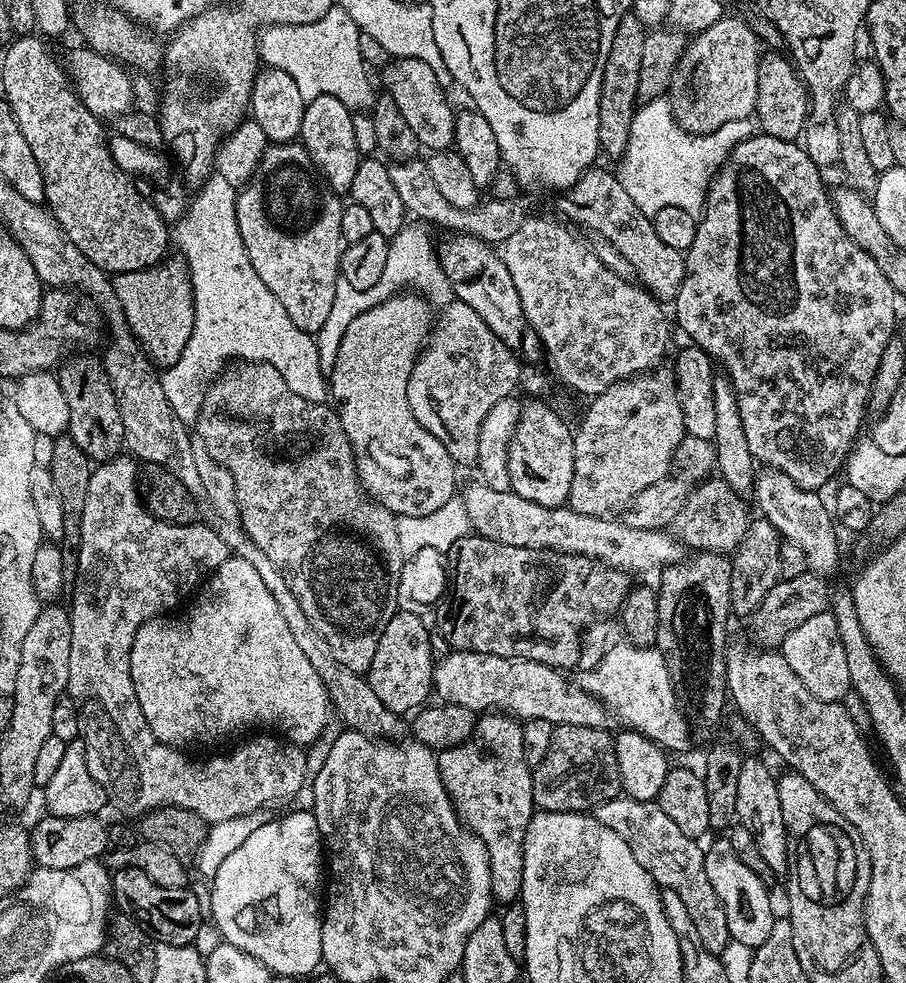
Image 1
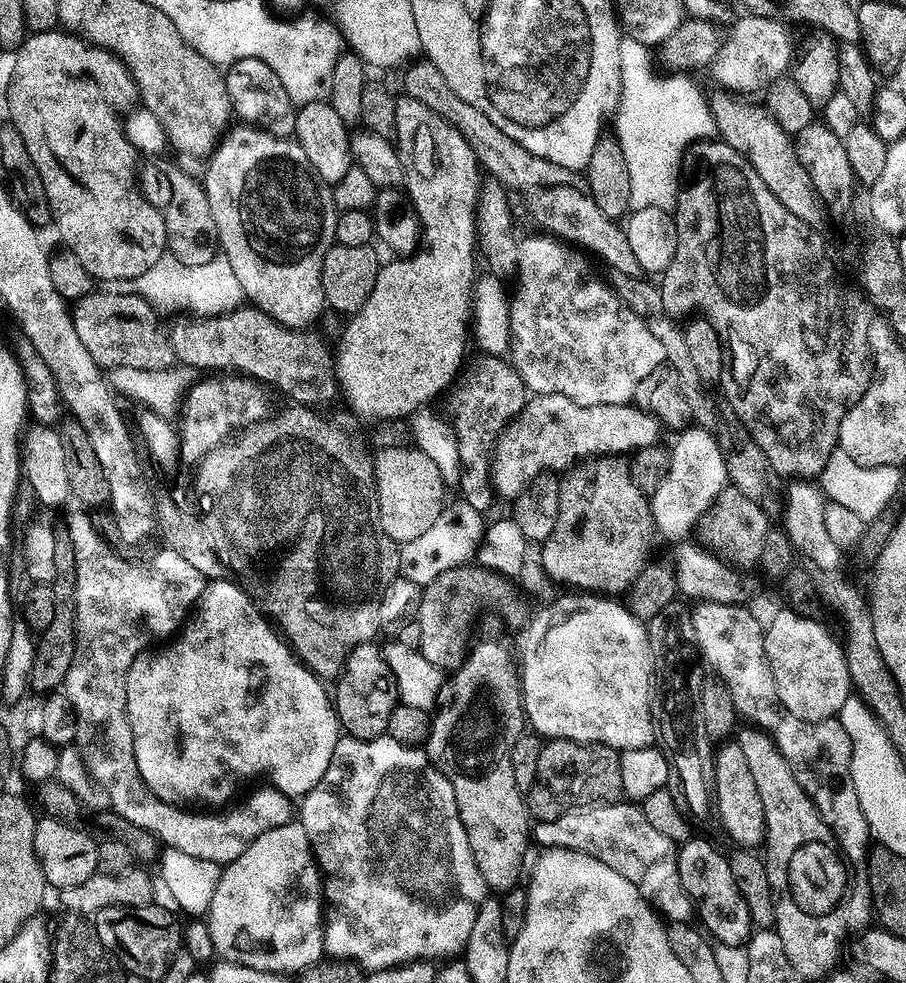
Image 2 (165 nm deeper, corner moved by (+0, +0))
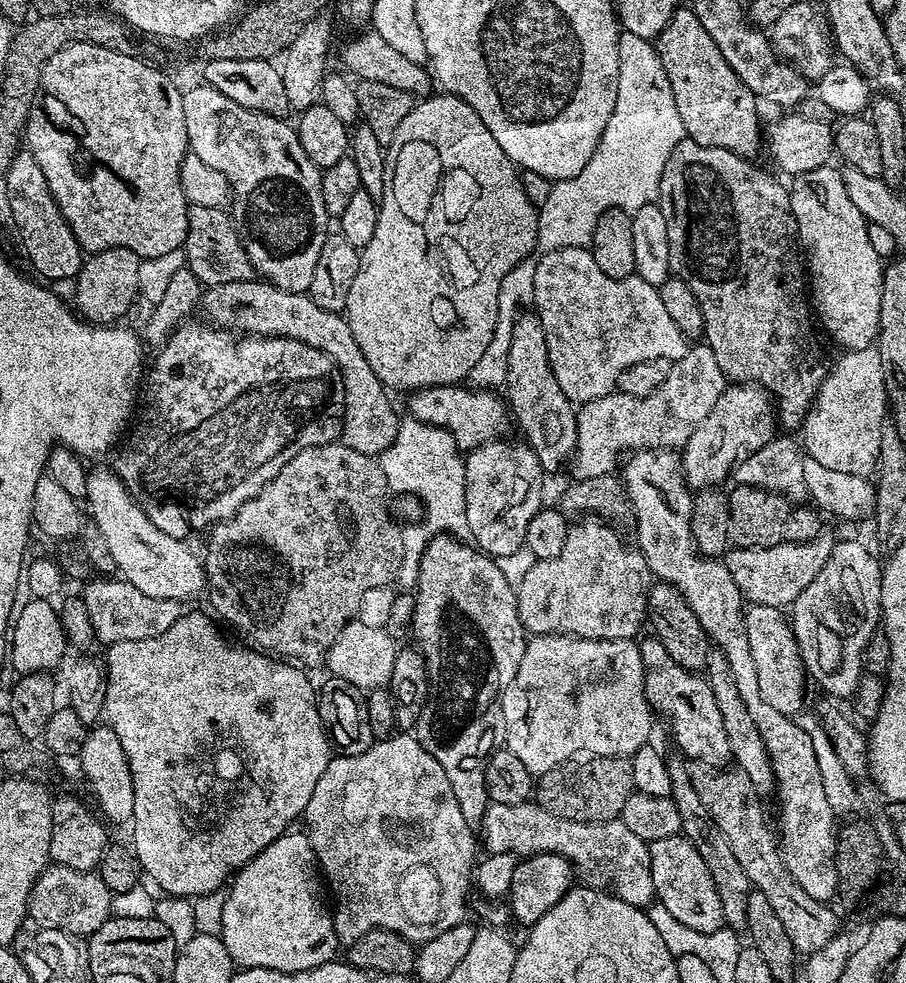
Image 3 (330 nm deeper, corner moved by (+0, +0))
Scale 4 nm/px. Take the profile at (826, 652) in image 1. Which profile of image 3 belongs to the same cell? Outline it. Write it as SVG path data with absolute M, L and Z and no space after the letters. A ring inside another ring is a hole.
M761 604L751 605L745 613L745 622L762 698L769 702L774 710L784 715L794 716L801 713L805 707L803 704L806 682L808 683L807 669L791 623L783 609Z

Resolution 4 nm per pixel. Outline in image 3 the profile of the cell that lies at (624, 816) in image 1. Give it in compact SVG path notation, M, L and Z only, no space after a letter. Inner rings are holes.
M535 802L514 806L489 803L484 811L482 827L484 827L482 844L483 847L484 844L488 847L489 853L511 852L517 858L534 856L537 852L558 854L571 862L577 877L584 876L583 883L589 888L596 888L599 892L608 892L612 896L622 898L622 902L630 902L630 906L635 908L647 909L656 900L654 878L650 870L649 841L638 838L638 834L634 834L634 830L630 830L630 826L626 826L619 818L602 822L574 822L570 818L558 818L550 814L550 810Z

